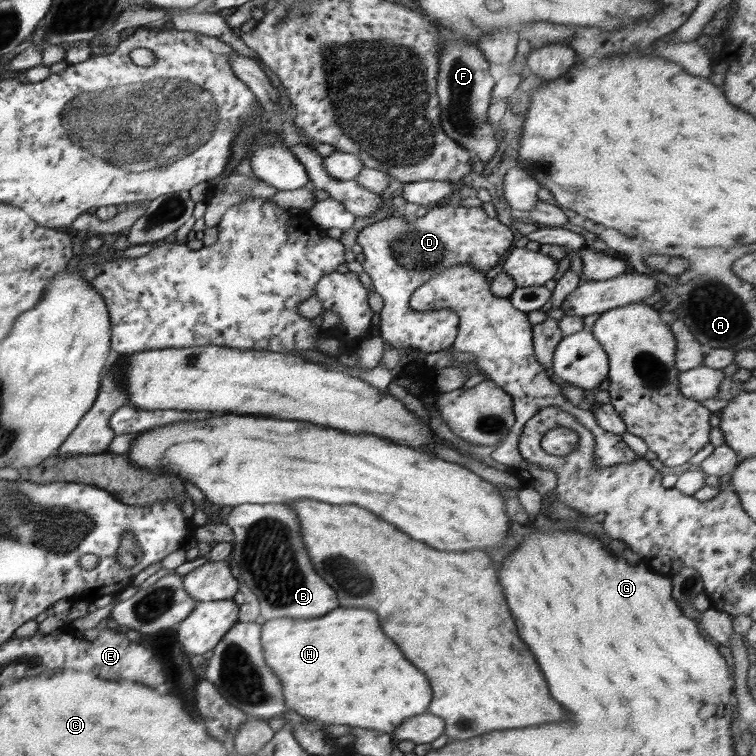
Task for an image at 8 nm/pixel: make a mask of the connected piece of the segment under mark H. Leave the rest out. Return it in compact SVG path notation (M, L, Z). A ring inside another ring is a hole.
M336 608L326 616L312 620L278 618L266 620L261 626L260 643L266 665L282 681L282 695L290 709L303 717L328 714L330 724L350 724L392 733L402 720L426 712L432 702L432 688L428 678L416 670L402 654L402 650L384 636L378 614L368 608Z

